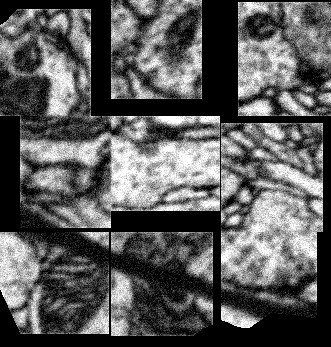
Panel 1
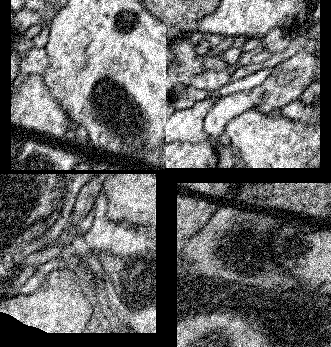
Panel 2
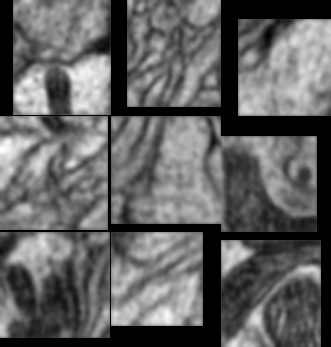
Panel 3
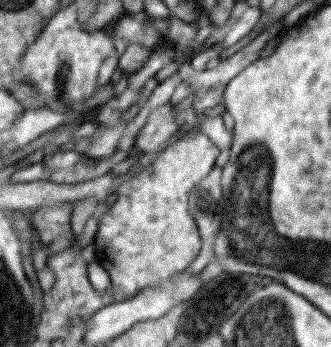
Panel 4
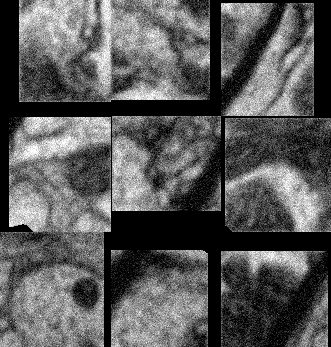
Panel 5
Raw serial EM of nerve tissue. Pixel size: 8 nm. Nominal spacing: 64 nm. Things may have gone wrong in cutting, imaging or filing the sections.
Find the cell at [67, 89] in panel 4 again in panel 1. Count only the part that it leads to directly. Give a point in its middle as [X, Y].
[243, 44]

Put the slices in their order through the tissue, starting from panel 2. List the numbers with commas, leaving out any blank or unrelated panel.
2, 5, 1, 3, 4

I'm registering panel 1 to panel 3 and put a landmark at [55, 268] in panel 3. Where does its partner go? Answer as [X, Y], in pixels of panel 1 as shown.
[41, 97]

